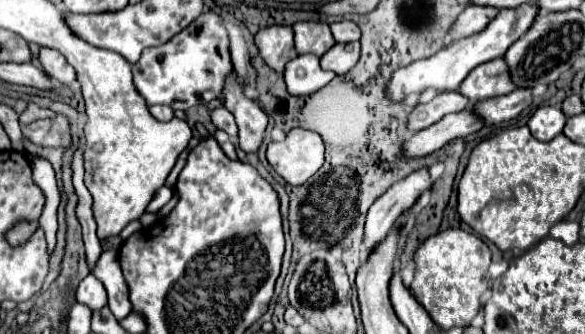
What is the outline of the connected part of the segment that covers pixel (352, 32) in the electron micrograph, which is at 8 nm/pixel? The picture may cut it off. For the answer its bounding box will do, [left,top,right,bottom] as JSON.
[331,20,361,44]

